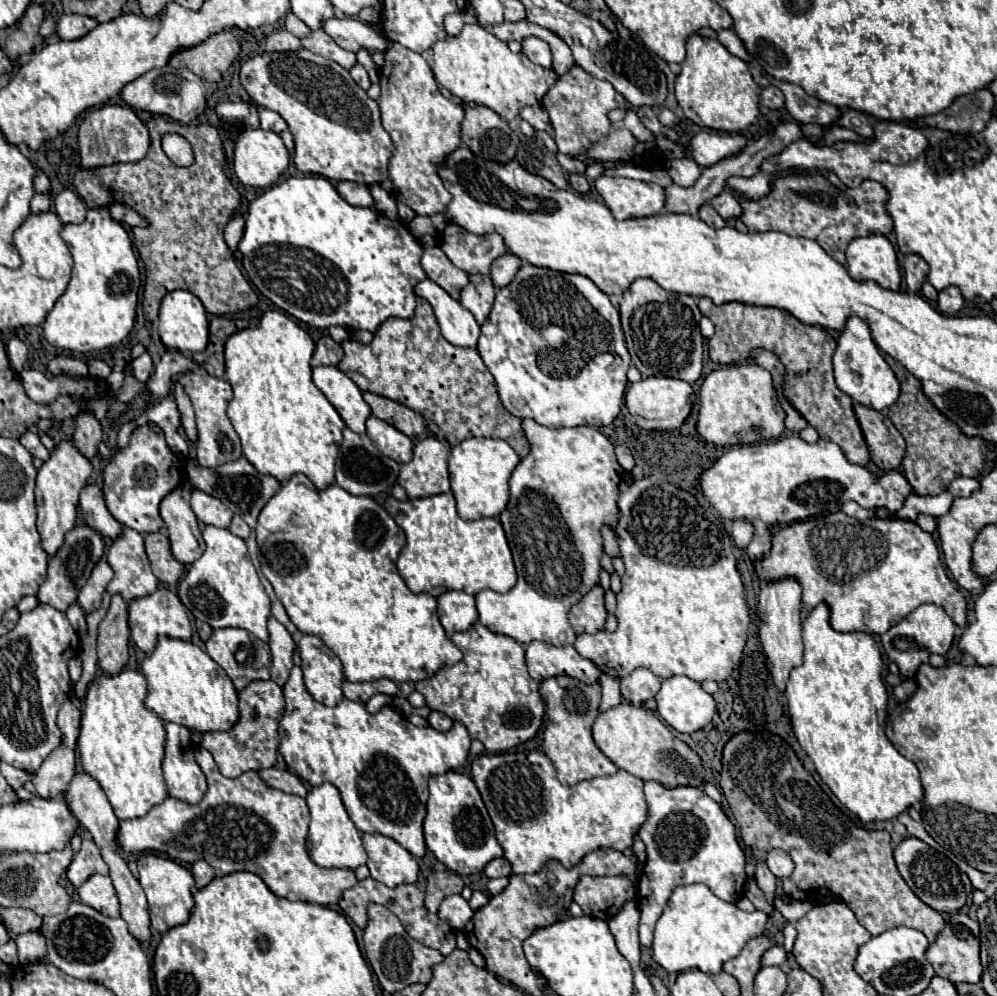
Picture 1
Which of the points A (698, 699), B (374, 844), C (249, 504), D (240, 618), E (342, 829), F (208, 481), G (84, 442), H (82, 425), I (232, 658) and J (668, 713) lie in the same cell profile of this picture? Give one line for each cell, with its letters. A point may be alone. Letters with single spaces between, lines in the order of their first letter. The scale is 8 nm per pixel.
A J
B
C F
D
E
G H
I

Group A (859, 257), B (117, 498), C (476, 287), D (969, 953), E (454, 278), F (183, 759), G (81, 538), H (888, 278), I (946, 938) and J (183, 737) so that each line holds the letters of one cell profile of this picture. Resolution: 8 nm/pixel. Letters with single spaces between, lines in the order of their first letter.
A H
B
C
D I
E
F J
G

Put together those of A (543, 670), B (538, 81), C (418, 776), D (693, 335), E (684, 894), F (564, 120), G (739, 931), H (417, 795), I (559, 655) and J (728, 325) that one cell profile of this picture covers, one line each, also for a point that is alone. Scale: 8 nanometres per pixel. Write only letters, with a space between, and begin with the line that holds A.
A I
B
C H
D
E G
F
J

